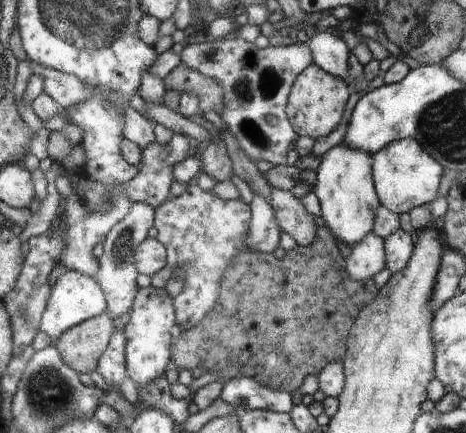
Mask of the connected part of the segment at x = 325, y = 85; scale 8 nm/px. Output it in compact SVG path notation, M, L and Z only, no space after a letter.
M313 63L311 69L307 69L299 81L295 81L295 93L291 93L291 109L286 109L286 113L291 113L291 121L297 122L295 128L299 128L299 136L311 137L315 141L338 127L351 94L351 87L346 81L333 77Z

